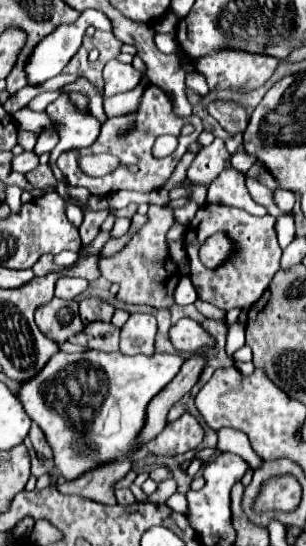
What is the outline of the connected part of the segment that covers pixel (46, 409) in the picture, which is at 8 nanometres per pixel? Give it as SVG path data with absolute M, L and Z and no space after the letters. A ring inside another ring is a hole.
M83 351L83 353L55 353L43 371L35 375L35 379L27 379L27 383L19 383L19 401L23 403L27 415L41 427L45 439L53 451L53 461L59 475L65 481L79 479L87 471L101 467L103 463L113 463L119 459L131 459L131 463L139 463L151 455L179 455L191 449L197 449L203 441L203 427L191 413L183 413L179 419L165 425L165 429L151 441L141 441L141 431L147 421L147 403L171 383L177 371L183 365L181 355L123 355L103 353L103 351ZM65 391L79 395L79 401L65 401Z

